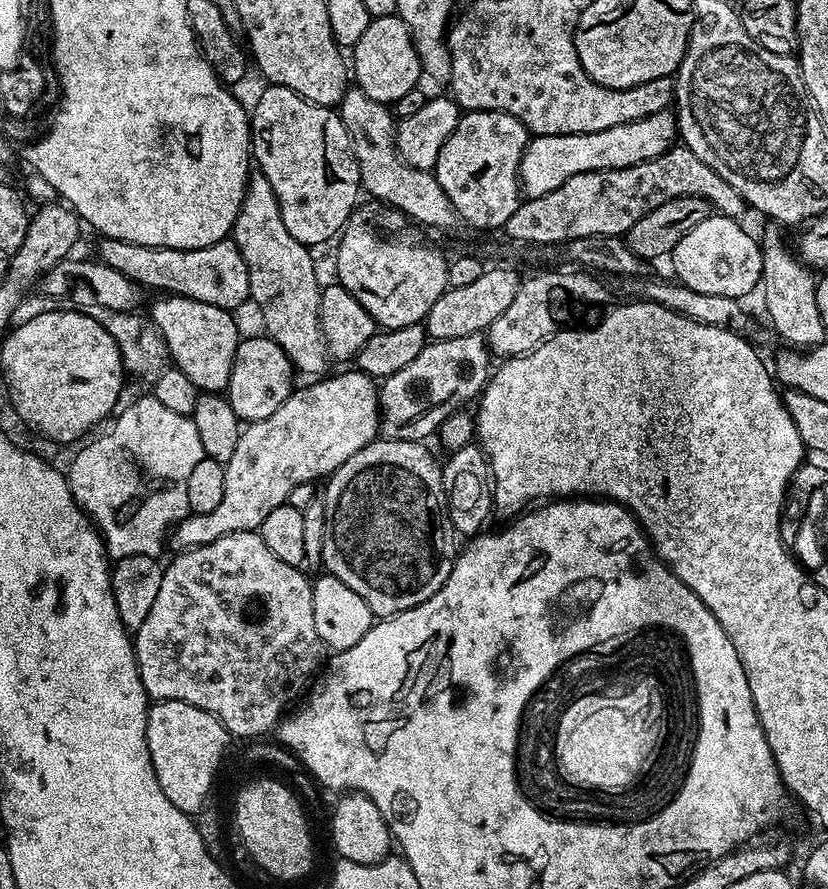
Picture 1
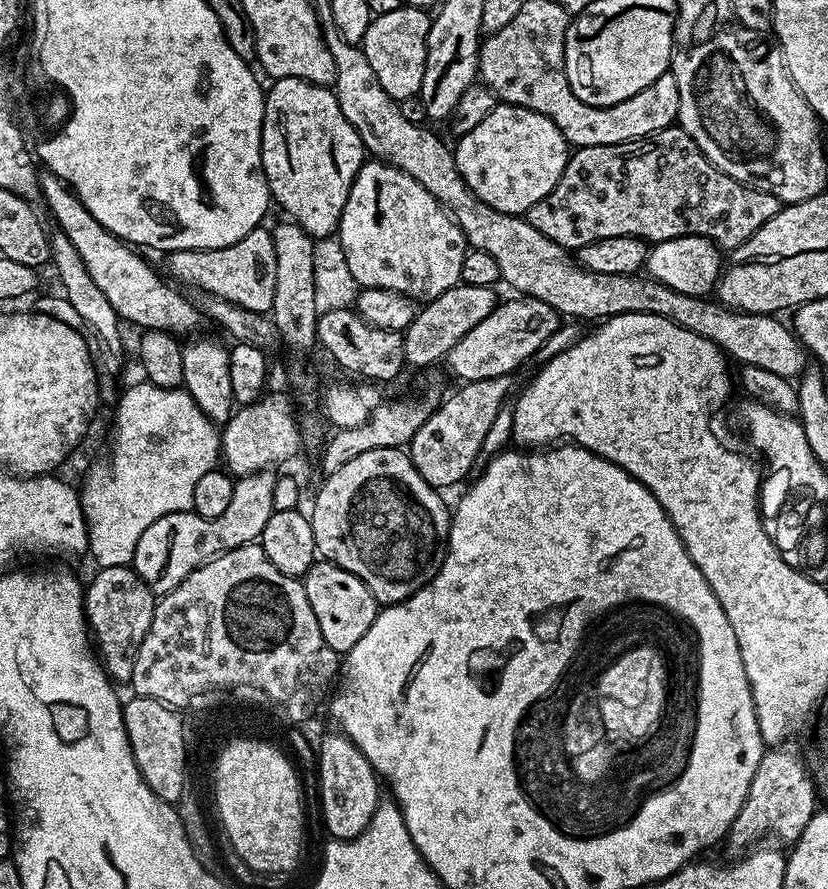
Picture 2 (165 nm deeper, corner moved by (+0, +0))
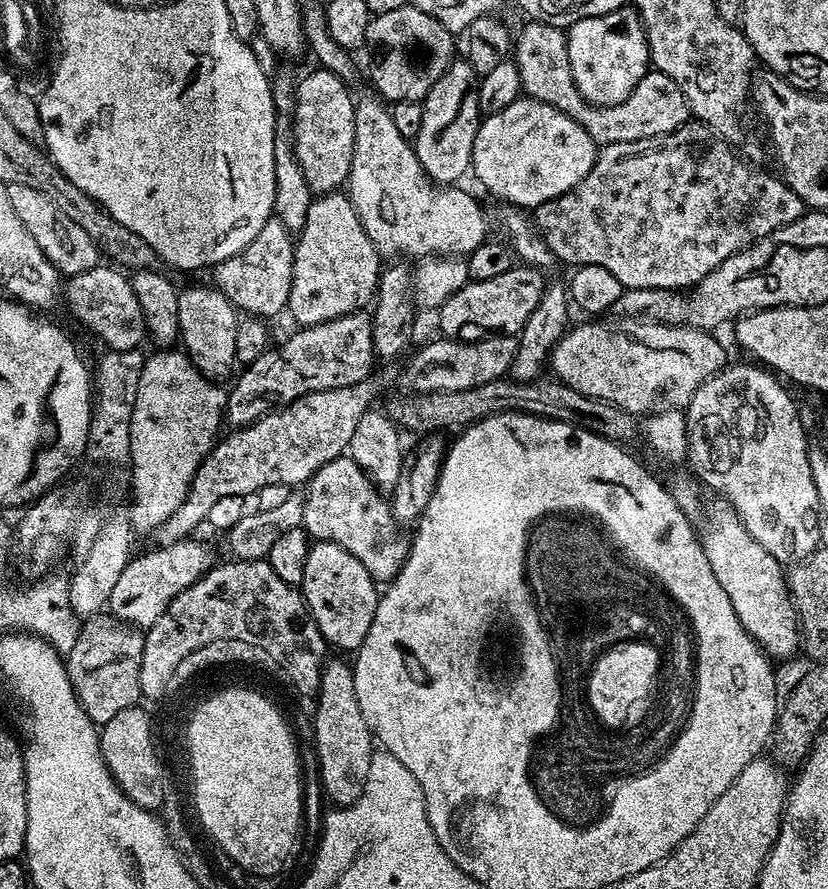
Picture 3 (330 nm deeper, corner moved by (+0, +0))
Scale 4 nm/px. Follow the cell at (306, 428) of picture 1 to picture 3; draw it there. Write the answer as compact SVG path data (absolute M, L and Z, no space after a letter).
M196 538L179 540L173 544L152 546L141 556L133 555L119 575L118 582L108 599L107 611L122 624L137 630L147 630L166 614L170 602L183 596L185 590L198 582L213 567L212 552Z

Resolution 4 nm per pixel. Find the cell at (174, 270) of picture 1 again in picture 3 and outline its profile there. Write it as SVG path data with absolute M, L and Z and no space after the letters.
M275 218L266 222L262 230L238 254L226 258L211 269L211 283L241 313L269 318L283 313L290 298L290 282L294 278L294 236Z

